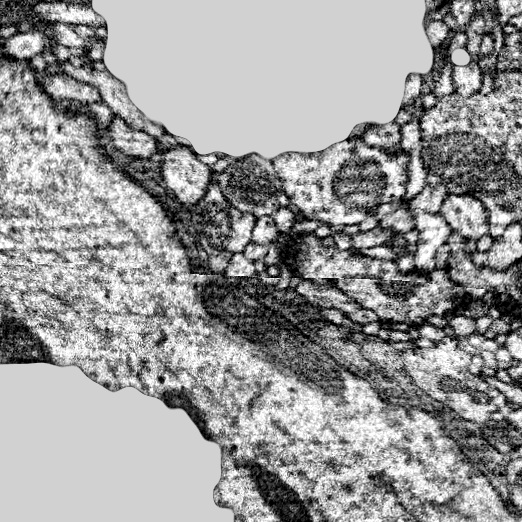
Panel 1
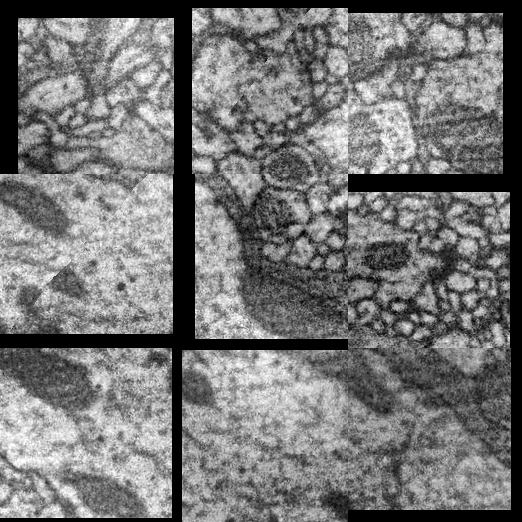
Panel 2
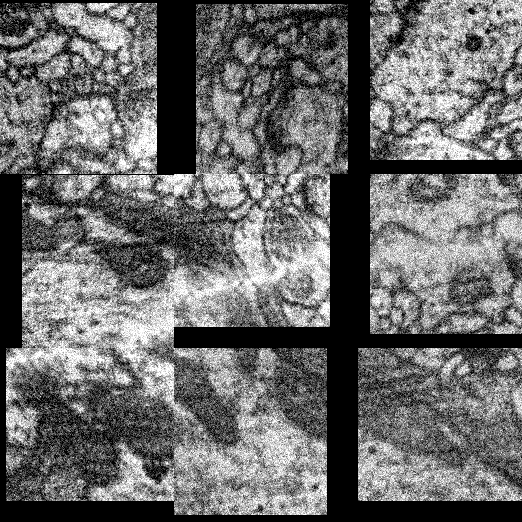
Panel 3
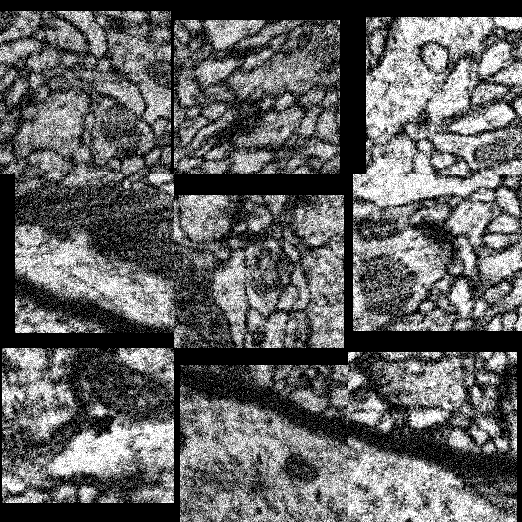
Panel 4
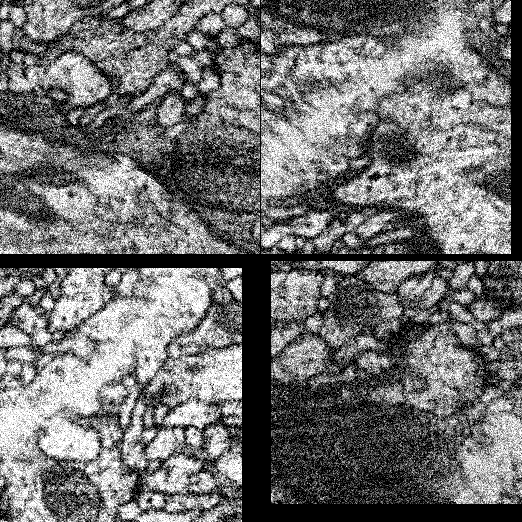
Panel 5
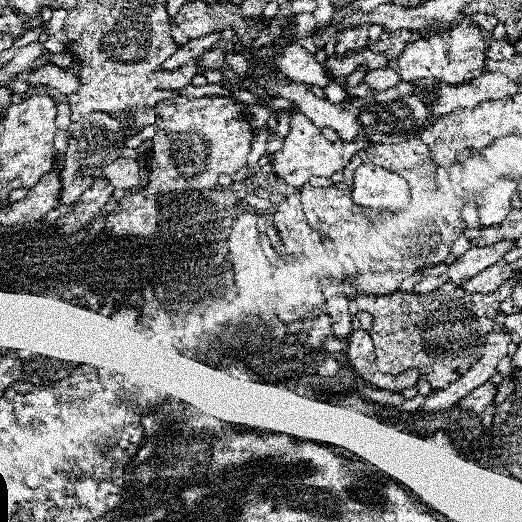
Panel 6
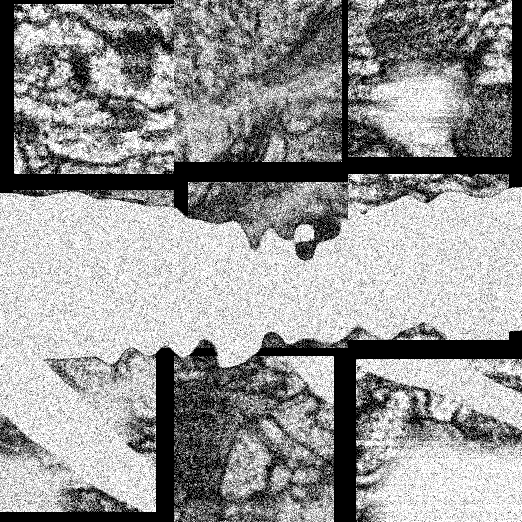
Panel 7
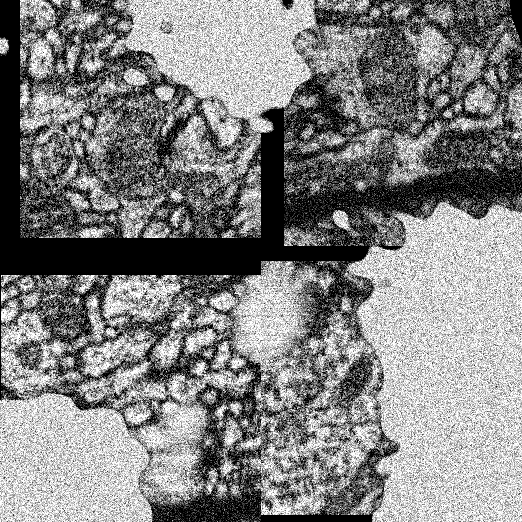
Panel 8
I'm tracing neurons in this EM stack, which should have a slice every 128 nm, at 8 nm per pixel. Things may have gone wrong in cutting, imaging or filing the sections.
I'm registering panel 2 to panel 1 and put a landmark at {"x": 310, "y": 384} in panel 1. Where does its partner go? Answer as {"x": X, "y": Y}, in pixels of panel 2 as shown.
{"x": 347, "y": 370}

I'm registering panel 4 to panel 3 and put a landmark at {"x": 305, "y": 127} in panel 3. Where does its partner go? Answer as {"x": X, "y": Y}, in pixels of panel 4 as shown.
{"x": 261, "y": 135}

